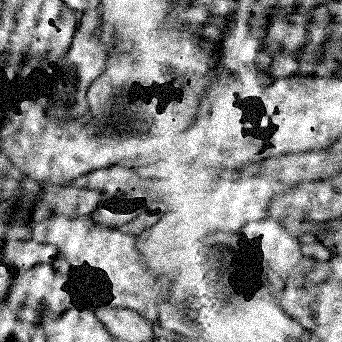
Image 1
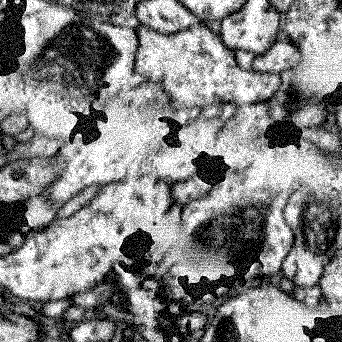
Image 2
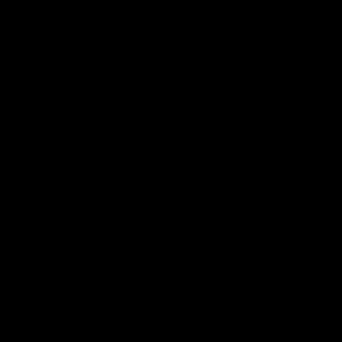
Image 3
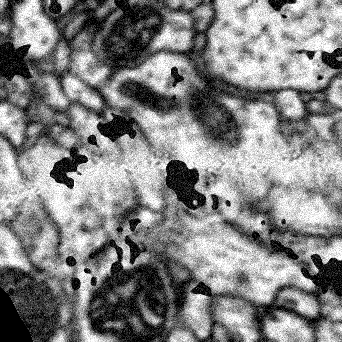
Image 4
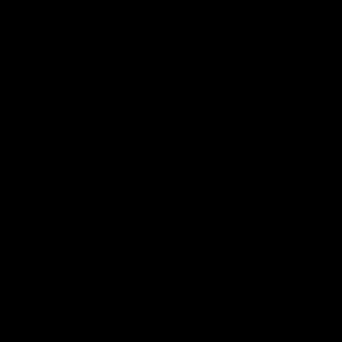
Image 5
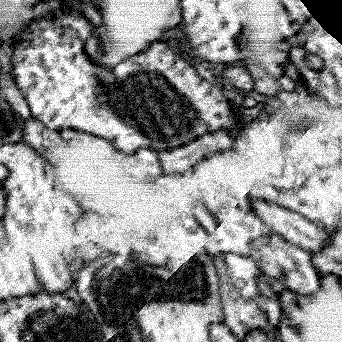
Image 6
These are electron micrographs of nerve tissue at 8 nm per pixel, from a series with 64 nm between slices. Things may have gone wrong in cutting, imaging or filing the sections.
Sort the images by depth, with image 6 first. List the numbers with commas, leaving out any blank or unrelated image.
6, 1, 2, 4

